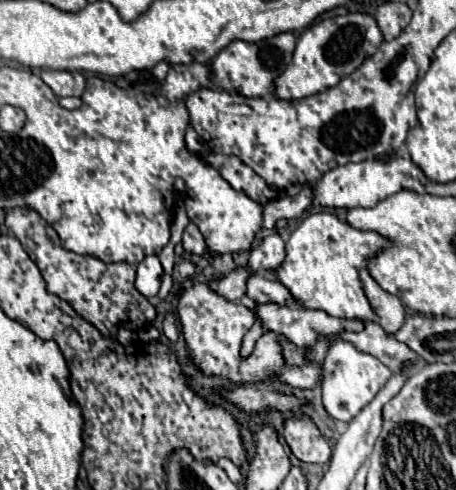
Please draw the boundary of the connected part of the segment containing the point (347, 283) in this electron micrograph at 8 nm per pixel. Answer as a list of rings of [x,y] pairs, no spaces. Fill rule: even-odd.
[[[318,212],[306,216],[290,234],[286,242],[286,260],[274,276],[304,308],[324,310],[338,318],[372,320],[388,334],[394,334],[404,322],[404,306],[400,298],[382,290],[368,272],[368,260],[388,246],[390,240],[378,232],[356,230],[330,212]]]

